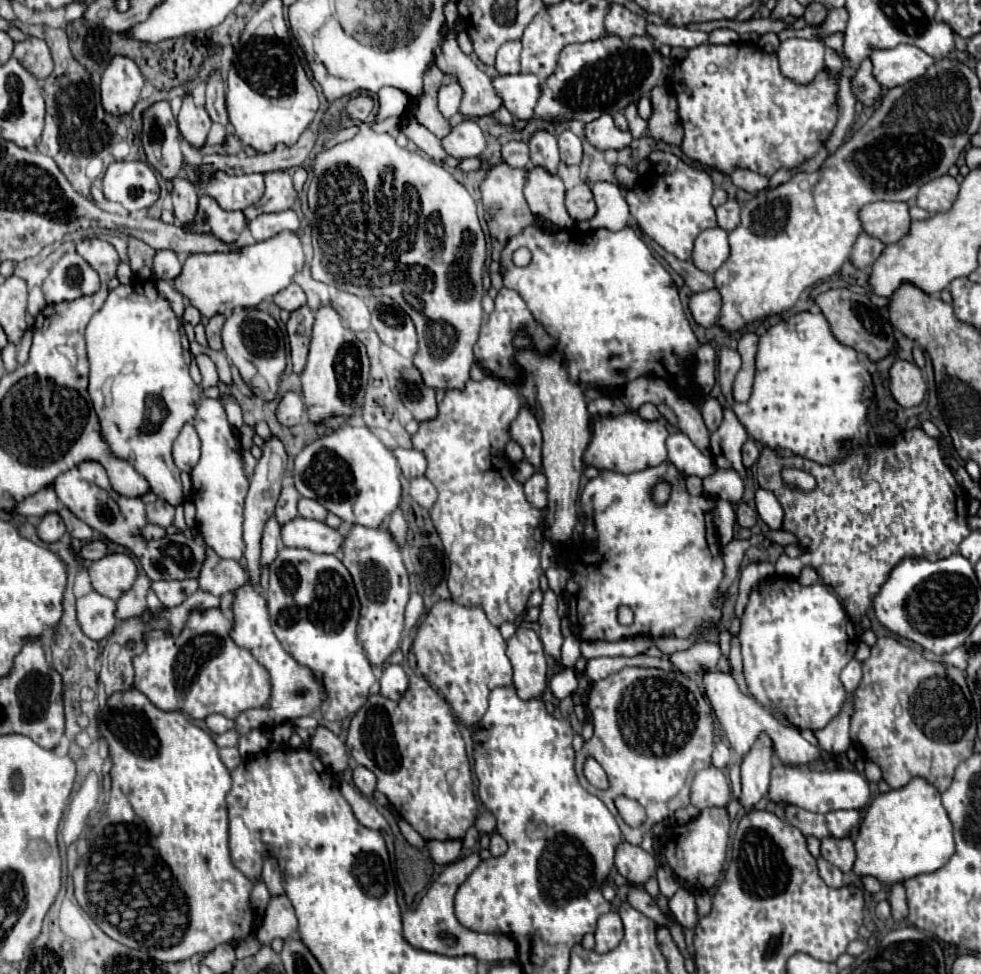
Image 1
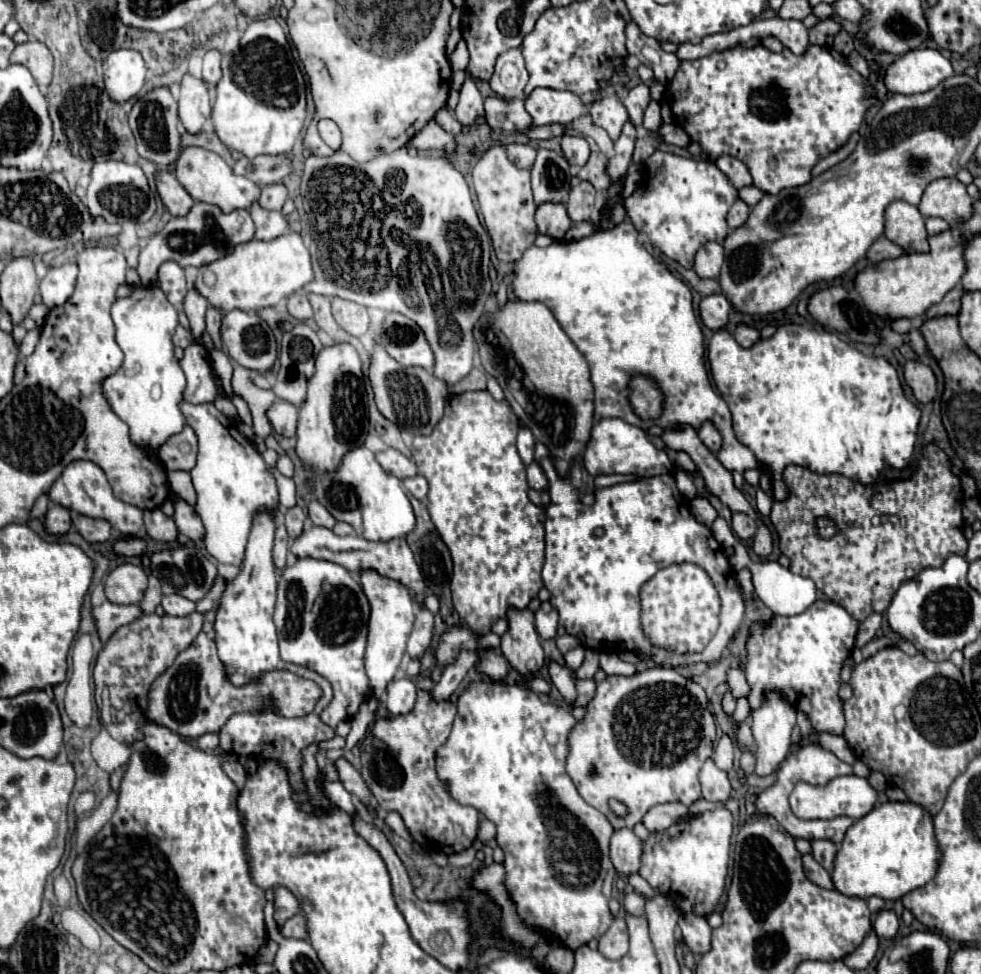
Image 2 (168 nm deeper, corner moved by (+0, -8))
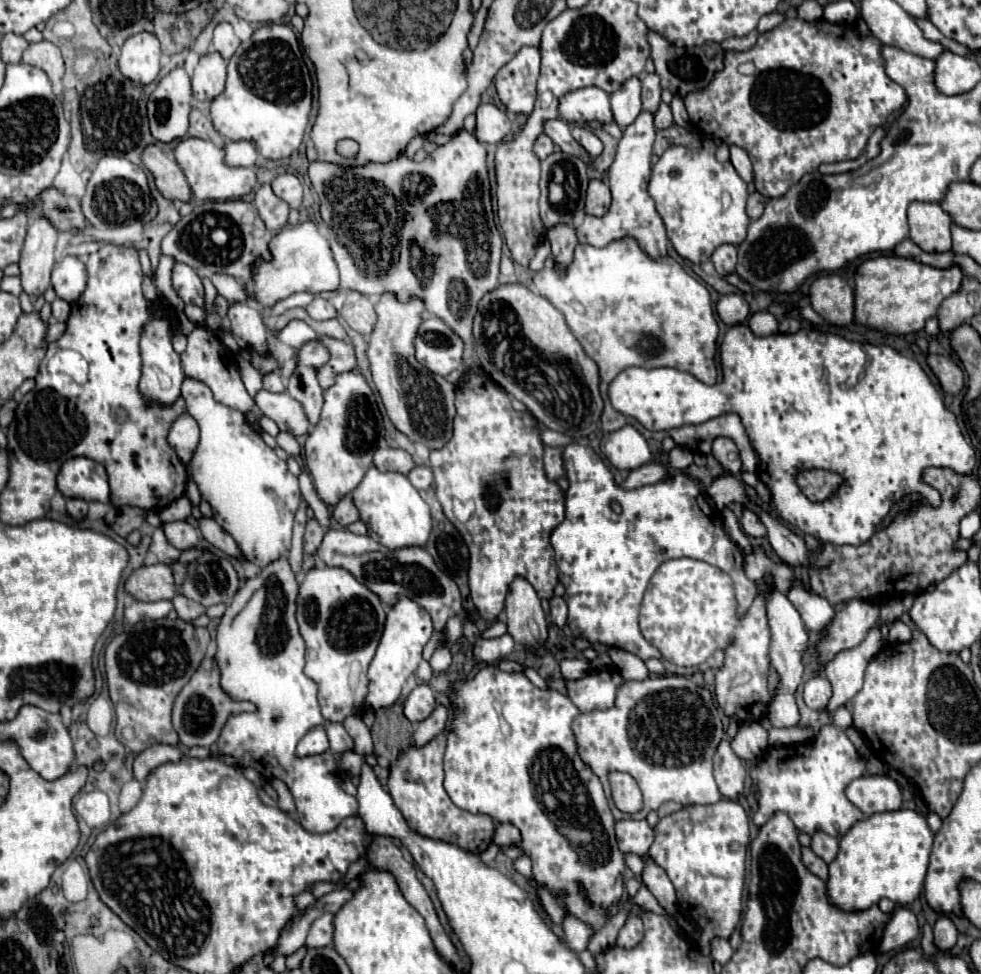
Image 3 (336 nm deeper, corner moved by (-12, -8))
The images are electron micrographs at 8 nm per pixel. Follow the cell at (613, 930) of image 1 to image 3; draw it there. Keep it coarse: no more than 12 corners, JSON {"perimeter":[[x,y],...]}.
{"perimeter":[[629,916],[617,946],[635,948],[643,938],[639,916]]}

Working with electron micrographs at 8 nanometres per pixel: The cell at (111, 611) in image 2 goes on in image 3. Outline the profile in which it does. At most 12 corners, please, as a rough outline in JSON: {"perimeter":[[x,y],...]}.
{"perimeter":[[133,602],[125,608],[123,622],[159,620],[169,614],[173,604]]}

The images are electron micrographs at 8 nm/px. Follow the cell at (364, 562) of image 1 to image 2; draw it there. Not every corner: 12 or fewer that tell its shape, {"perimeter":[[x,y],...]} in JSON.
{"perimeter":[[363,570],[371,604],[365,670],[385,694],[405,654],[415,608],[399,582]]}

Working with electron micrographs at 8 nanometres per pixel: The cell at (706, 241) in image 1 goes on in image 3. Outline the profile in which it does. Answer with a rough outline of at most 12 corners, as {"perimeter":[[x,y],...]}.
{"perimeter":[[719,246],[711,256],[719,276],[735,272],[737,248]]}

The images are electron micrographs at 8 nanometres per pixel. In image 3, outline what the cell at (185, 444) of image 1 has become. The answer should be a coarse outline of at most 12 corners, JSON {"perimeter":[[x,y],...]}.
{"perimeter":[[179,416],[167,442],[189,464],[199,446],[199,426]]}

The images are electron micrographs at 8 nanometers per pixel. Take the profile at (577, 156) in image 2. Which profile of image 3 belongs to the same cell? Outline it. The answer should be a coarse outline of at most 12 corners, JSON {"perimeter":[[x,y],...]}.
{"perimeter":[[571,128],[573,138],[591,154],[601,154],[603,144],[589,130]]}

